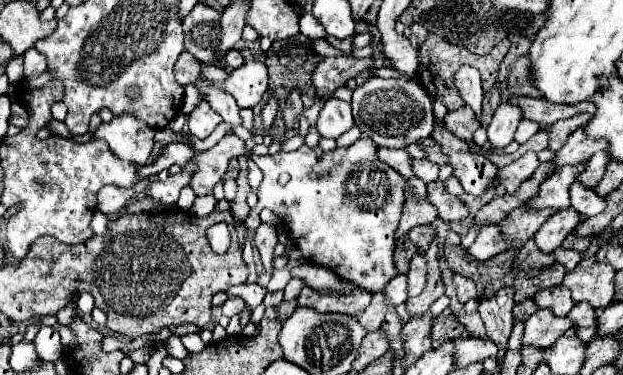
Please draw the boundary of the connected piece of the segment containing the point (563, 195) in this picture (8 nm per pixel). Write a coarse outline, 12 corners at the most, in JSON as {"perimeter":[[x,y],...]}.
{"perimeter":[[587,160],[561,166],[543,182],[539,196],[525,206],[569,208],[569,186]]}

